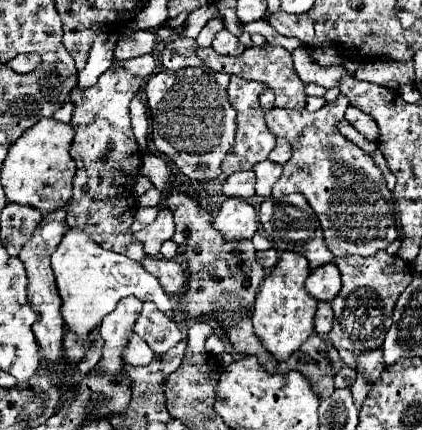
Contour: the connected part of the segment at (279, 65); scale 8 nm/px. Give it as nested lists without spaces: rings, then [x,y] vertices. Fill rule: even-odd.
[[[263,44],[263,46],[255,46],[255,48],[247,48],[241,56],[221,56],[217,54],[213,48],[197,48],[197,56],[215,72],[225,72],[225,74],[235,74],[247,80],[259,80],[265,82],[273,92],[275,92],[275,102],[277,108],[291,108],[291,110],[305,110],[305,84],[301,82],[301,78],[297,76],[297,72],[293,70],[293,62],[291,62],[291,54],[281,48],[281,46],[271,46],[271,44]]]

